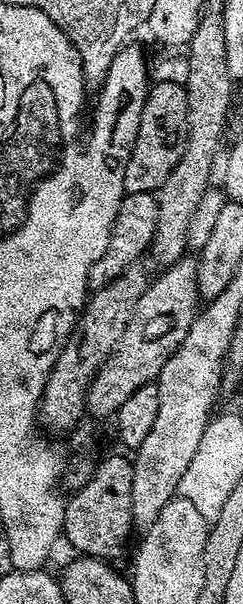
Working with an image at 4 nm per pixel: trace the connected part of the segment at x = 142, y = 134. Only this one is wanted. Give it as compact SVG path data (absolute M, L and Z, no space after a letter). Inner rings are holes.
M155 82L147 90L146 104L140 117L140 129L136 133L134 148L124 169L124 185L129 193L157 192L160 185L176 169L186 144L188 101L186 89L180 83Z

